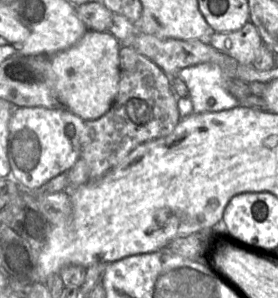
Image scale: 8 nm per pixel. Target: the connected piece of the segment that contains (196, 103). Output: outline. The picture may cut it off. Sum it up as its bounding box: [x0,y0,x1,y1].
[177,63,239,113]

